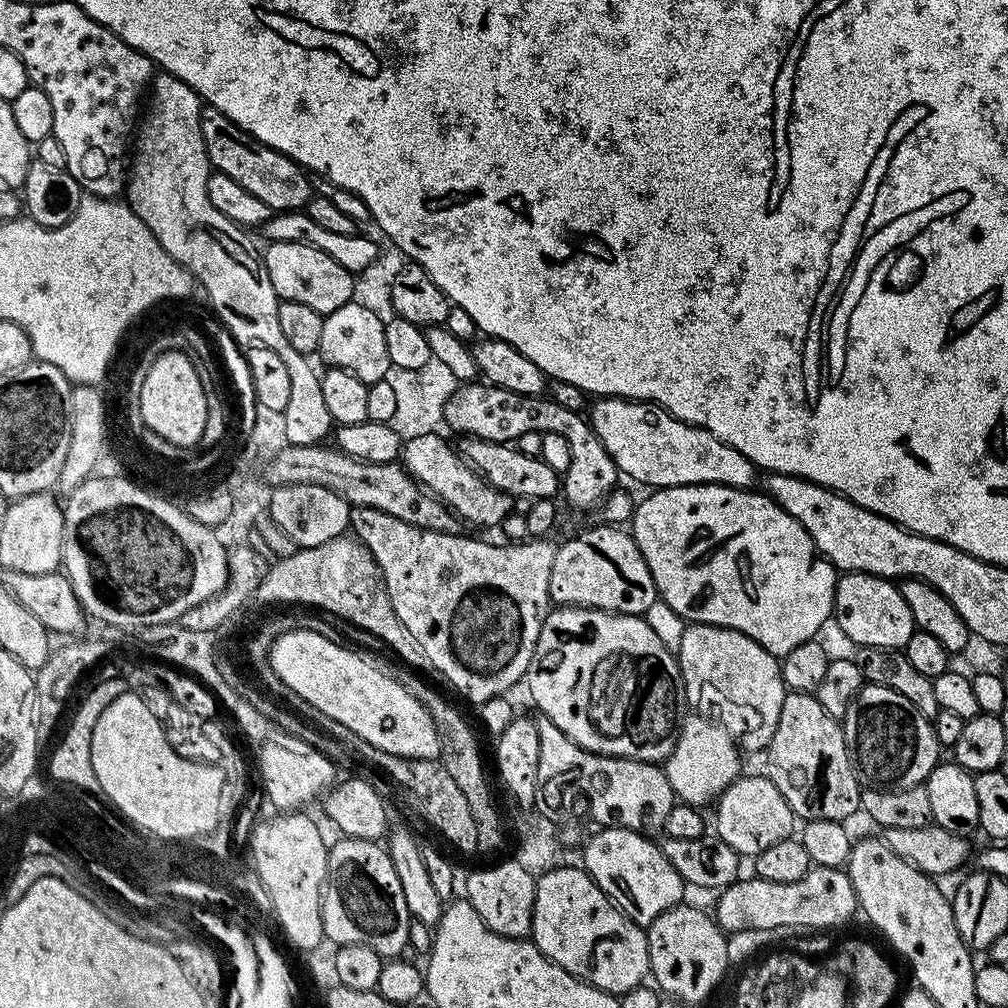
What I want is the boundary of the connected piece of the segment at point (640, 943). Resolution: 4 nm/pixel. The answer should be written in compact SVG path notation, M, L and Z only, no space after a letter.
M580 866L536 877L530 939L545 958L610 996L619 998L650 976L647 931L625 916Z

